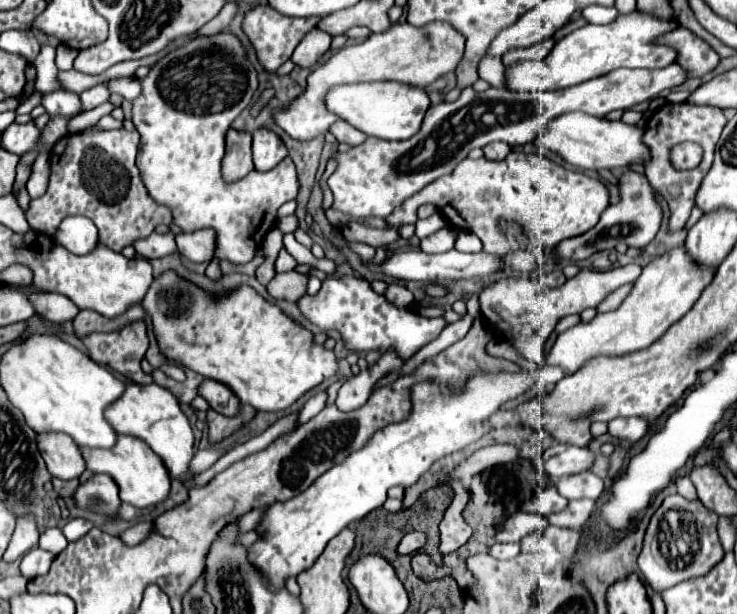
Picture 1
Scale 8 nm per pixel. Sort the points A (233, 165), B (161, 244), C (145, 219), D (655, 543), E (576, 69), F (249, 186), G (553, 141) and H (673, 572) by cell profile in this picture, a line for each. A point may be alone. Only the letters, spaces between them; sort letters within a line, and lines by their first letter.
A
B
C
D H
E
F
G

